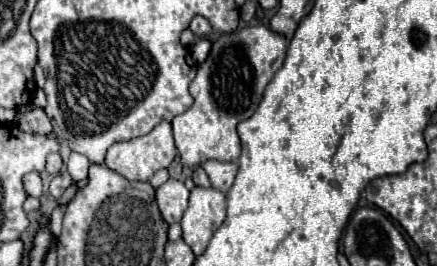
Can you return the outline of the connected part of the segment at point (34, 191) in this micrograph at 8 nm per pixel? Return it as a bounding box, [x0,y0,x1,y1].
[24,172,42,198]

